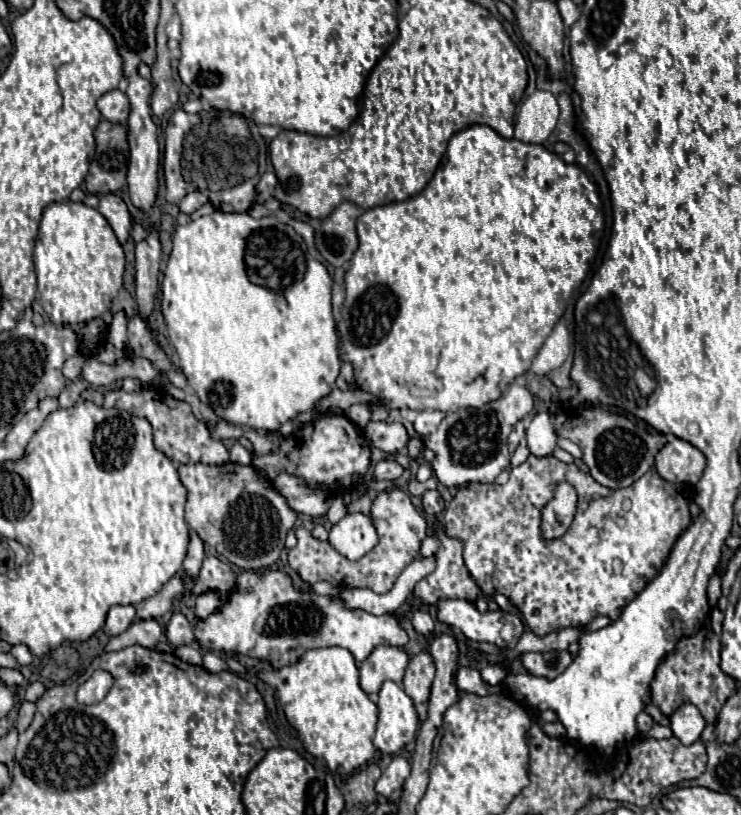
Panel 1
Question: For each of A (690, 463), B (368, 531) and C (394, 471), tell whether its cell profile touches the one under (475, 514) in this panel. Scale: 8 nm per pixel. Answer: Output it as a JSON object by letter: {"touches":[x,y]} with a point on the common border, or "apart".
{"A":{"touches":[666,479]},"B":"apart","C":"apart"}

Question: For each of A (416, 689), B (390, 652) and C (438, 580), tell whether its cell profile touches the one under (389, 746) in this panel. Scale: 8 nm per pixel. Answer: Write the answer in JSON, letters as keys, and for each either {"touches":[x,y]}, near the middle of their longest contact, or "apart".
{"A":{"touches":[411,701]},"B":{"touches":[386,681]},"C":"apart"}

